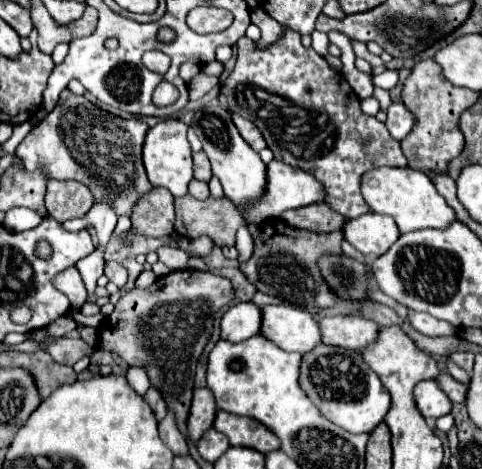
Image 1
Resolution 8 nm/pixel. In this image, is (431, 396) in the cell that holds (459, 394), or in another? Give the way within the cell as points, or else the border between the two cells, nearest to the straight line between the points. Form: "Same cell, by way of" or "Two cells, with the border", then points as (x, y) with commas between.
Two cells, with the border (435, 380), (439, 389), (453, 403)

